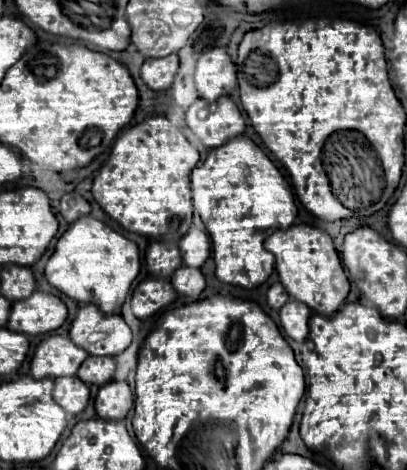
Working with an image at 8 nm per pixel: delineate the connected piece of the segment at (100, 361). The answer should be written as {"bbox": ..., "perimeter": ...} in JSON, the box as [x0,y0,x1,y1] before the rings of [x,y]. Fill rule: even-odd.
{"bbox":[77,356,115,386],"perimeter":[[[87,356],[87,360],[81,364],[77,376],[85,384],[97,384],[103,386],[113,380],[115,374],[115,360],[111,356]]]}

